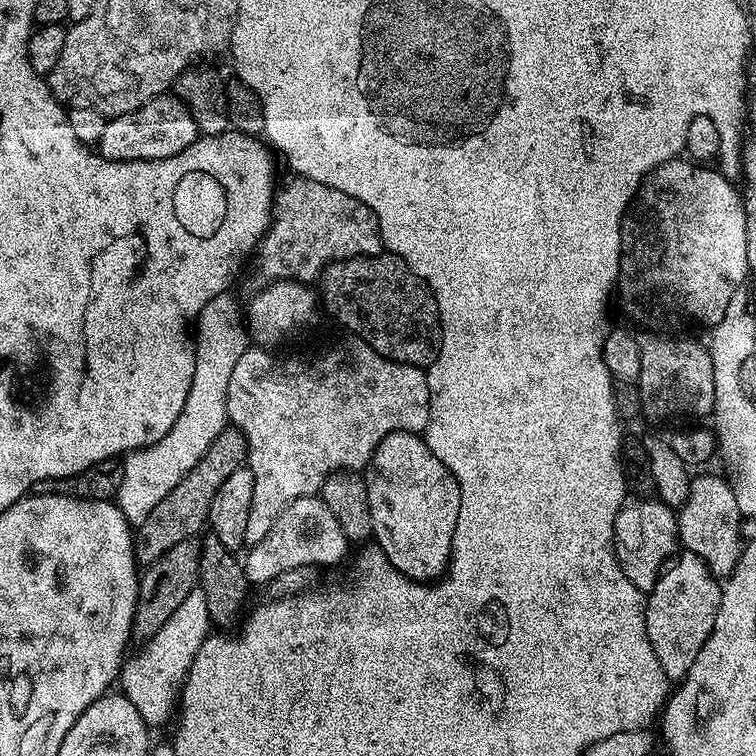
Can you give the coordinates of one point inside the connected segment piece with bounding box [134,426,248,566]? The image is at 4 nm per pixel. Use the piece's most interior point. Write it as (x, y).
(184, 512)

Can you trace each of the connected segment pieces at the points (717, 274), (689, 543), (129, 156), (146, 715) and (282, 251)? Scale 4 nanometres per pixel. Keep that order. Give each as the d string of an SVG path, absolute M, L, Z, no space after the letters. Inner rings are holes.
M677 158L674 160L667 160L665 164L659 164L656 168L653 168L651 172L648 173L645 181L640 186L640 190L638 195L634 200L634 212L636 208L636 221L632 224L632 252L625 251L623 255L620 257L620 275L618 277L618 296L621 296L624 299L624 304L628 308L660 308L664 307L668 312L677 312L680 316L685 316L688 320L697 320L700 324L705 324L705 326L711 326L717 324L718 322L722 322L722 318L726 314L726 306L730 306L730 298L734 298L741 291L740 288L744 284L744 279L750 276L748 271L748 263L746 262L746 214L744 213L744 198L739 187L736 188L731 184L730 181L727 180L726 177L723 176L720 172L715 172L712 169L712 166L701 166L699 163L693 162L688 158Z
M692 476L692 485L688 501L678 510L678 527L680 530L679 543L683 551L698 554L702 562L711 570L717 578L727 578L736 568L742 551L742 539L740 540L740 523L742 517L738 510L738 498L734 498L734 490L727 479L720 476Z
M165 94L130 114L111 117L102 131L98 152L107 160L161 160L186 150L196 139L198 131L187 105L180 96Z
M203 602L183 604L180 611L170 614L170 618L166 618L166 622L160 628L166 630L166 644L158 644L152 676L138 676L138 680L136 680L136 684L138 684L136 694L138 696L136 698L134 698L132 690L125 690L122 693L130 694L129 701L134 702L134 710L138 710L138 714L142 714L142 718L150 726L162 723L171 714L172 707L174 707L174 712L181 699L182 680L180 676L179 678L175 676L176 668L180 674L187 673L192 660L195 659L196 653L200 649L200 644L209 635L210 621L206 606ZM170 624L172 624L172 628L166 627Z
M289 175L289 180L276 189L272 206L272 223L260 239L254 260L260 263L260 272L264 280L299 280L312 282L323 273L333 260L349 260L351 256L379 256L384 243L380 237L380 227L376 215L358 198L350 194L342 194L342 190L334 190L330 186L322 186L322 182L314 182L305 176Z

